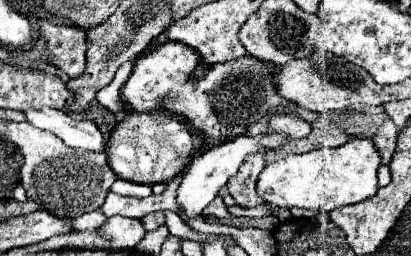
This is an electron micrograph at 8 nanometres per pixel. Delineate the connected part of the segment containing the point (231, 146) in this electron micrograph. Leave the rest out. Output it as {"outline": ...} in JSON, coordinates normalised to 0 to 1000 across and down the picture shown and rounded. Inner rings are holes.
{"outline":[[[625,527],[625,535],[577,535],[577,543],[552,551],[552,559],[533,566],[533,574],[518,574],[518,582],[504,582],[504,590],[484,590],[484,598],[465,621],[455,668],[445,676],[445,707],[440,707],[436,730],[431,730],[431,770],[426,770],[426,777],[431,777],[431,801],[445,816],[445,832],[455,840],[455,855],[479,855],[479,848],[489,848],[494,816],[528,770],[533,738],[552,715],[552,699],[557,699],[567,676],[577,676],[577,660],[586,652],[591,621],[596,621],[606,598],[625,590],[630,574],[645,574],[645,582],[659,590],[659,582],[674,582],[674,574],[684,574],[684,566],[693,566],[693,559],[703,559],[703,543],[693,543],[693,535],[684,535],[684,527],[650,527],[650,535]]]}

